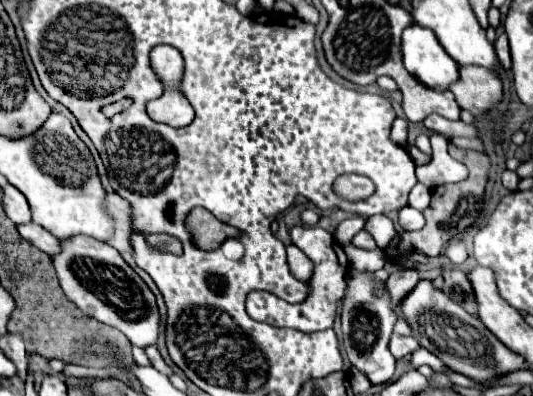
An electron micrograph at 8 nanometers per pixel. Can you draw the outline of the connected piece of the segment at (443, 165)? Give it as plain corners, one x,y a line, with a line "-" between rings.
441,134
431,136
431,148
433,148
433,160
427,166
419,166
415,173
417,180
429,188
447,184
447,182
461,182
467,178
467,168
449,156
447,152
447,138

